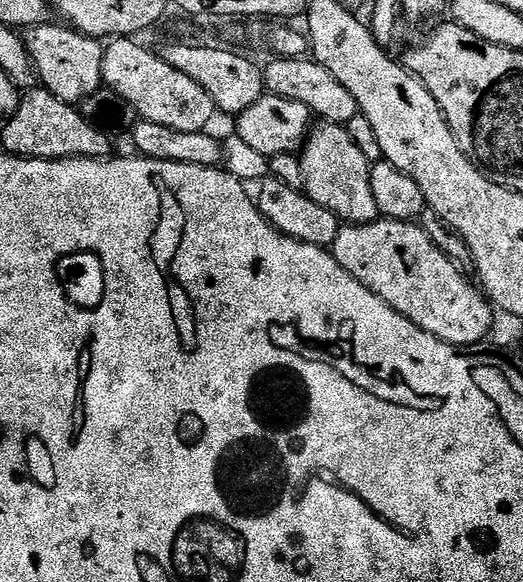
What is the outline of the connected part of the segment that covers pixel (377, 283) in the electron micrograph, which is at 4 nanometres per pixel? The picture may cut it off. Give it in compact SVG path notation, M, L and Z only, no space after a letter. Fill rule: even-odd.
M378 218L369 224L345 223L338 238L330 246L332 257L358 282L362 282L378 298L382 298L398 314L414 322L422 330L434 334L442 342L457 346L471 346L489 339L493 305L475 283L464 277L465 269L448 257L427 236L419 223L410 220L385 220Z

